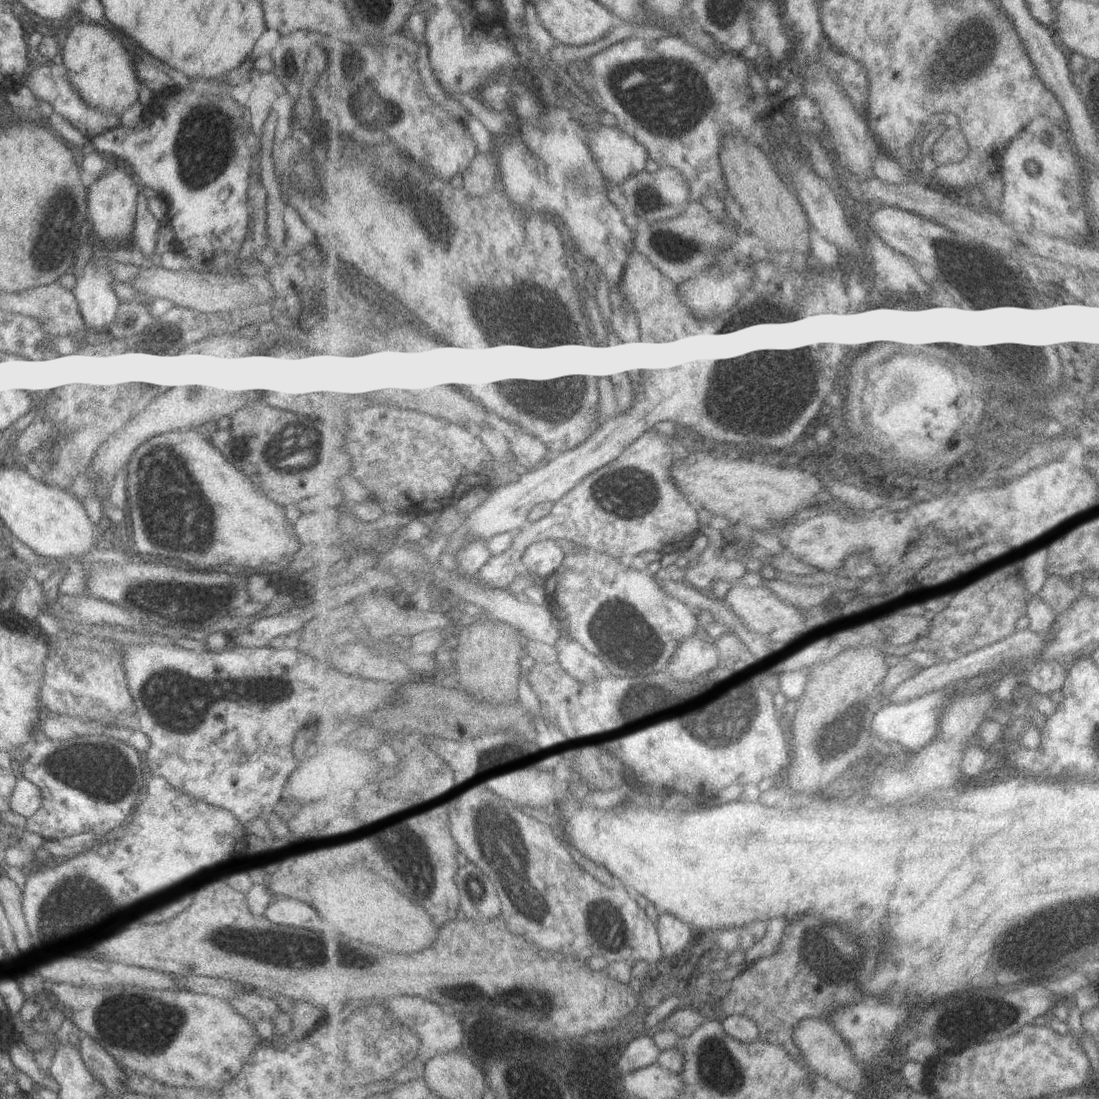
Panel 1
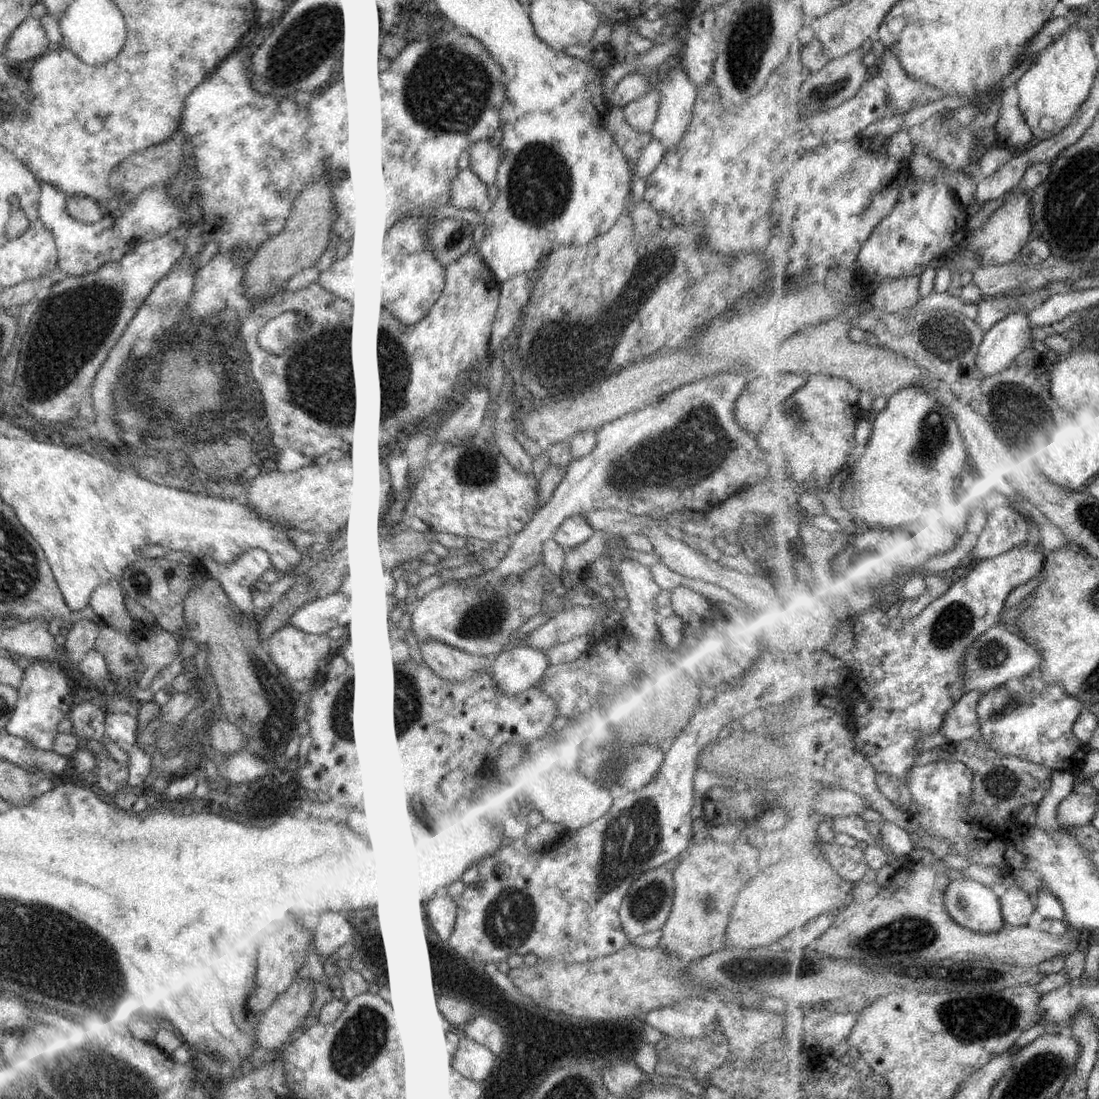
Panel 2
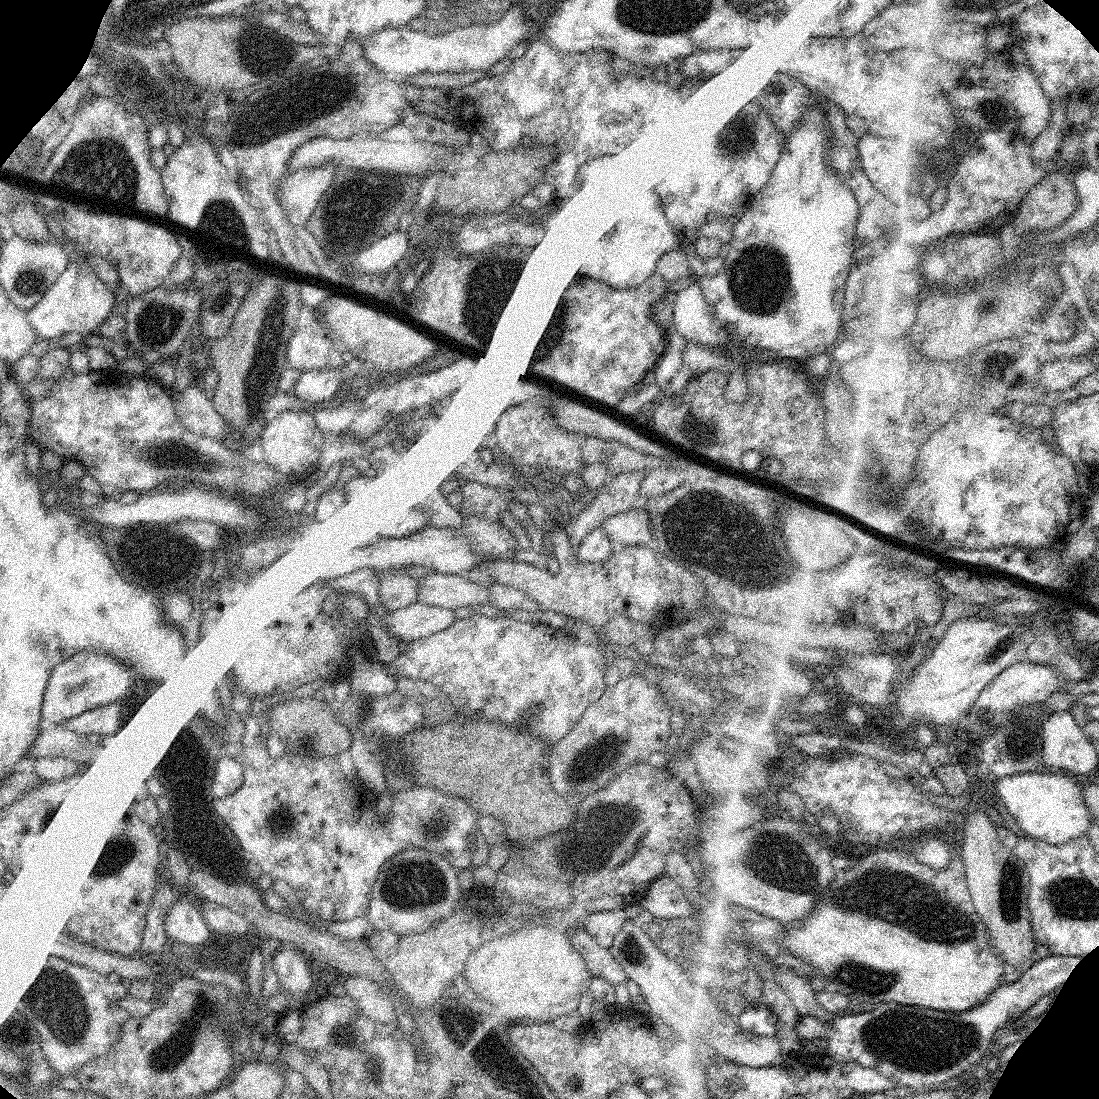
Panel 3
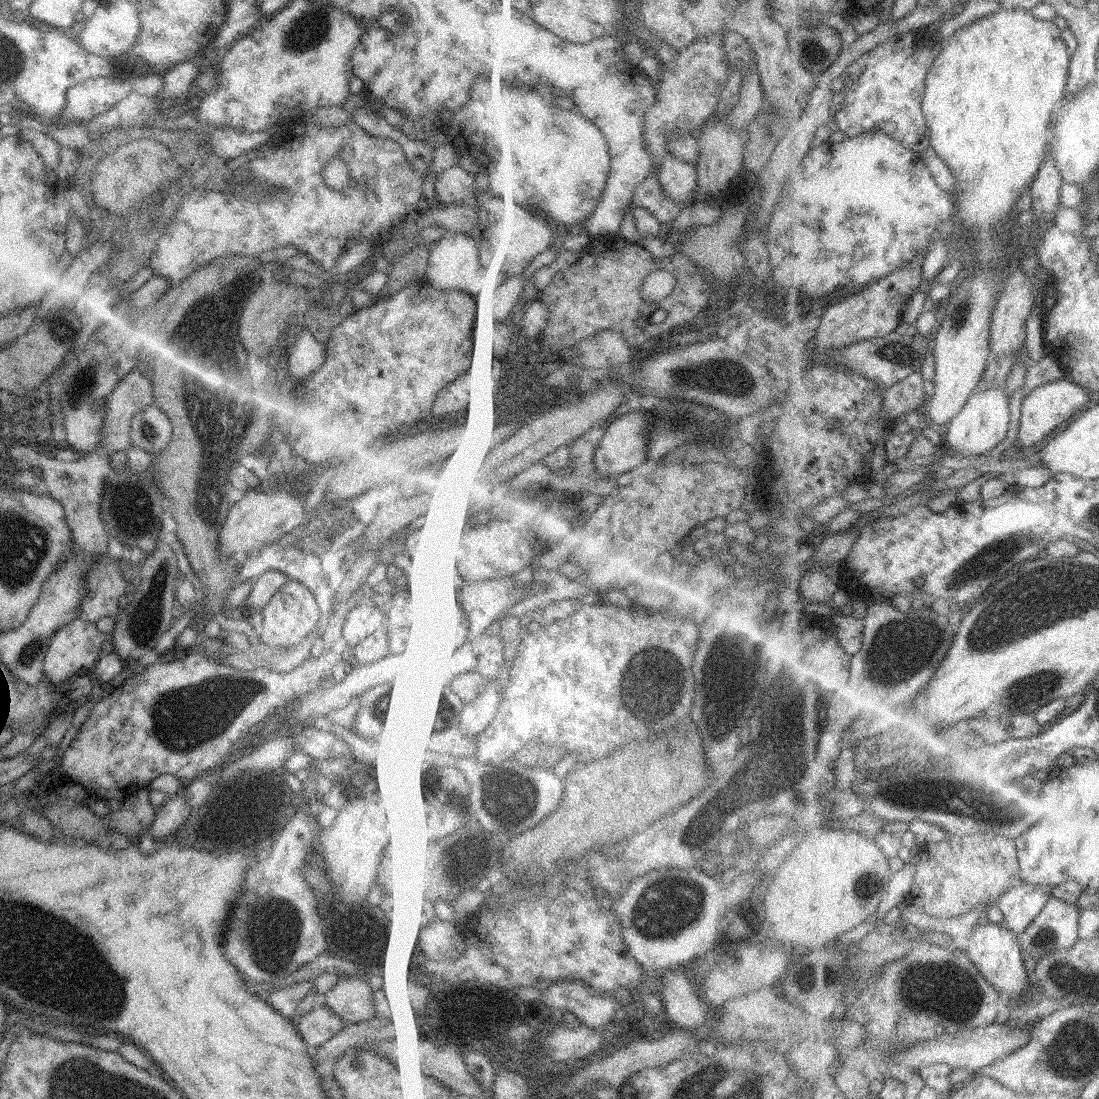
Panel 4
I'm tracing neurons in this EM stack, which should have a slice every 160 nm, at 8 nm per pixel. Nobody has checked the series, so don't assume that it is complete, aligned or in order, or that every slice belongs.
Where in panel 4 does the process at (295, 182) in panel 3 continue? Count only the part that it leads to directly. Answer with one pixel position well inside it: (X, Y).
(149, 431)

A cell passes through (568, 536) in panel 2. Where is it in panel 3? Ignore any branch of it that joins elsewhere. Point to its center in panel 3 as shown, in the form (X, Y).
(635, 527)

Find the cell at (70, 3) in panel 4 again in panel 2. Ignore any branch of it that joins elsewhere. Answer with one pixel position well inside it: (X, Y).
(28, 41)

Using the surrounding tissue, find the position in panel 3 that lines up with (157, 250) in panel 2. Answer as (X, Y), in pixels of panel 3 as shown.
(447, 85)

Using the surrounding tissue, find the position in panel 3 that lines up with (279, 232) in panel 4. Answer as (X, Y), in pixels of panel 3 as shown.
(520, 149)

